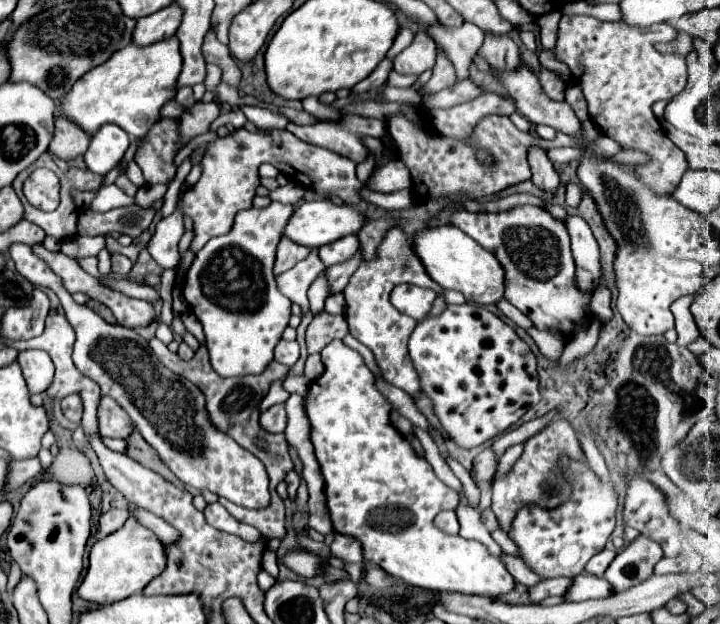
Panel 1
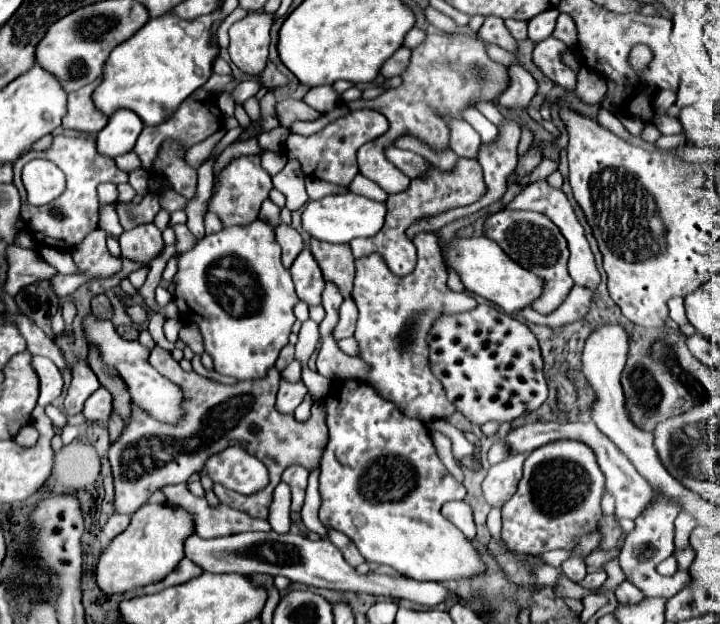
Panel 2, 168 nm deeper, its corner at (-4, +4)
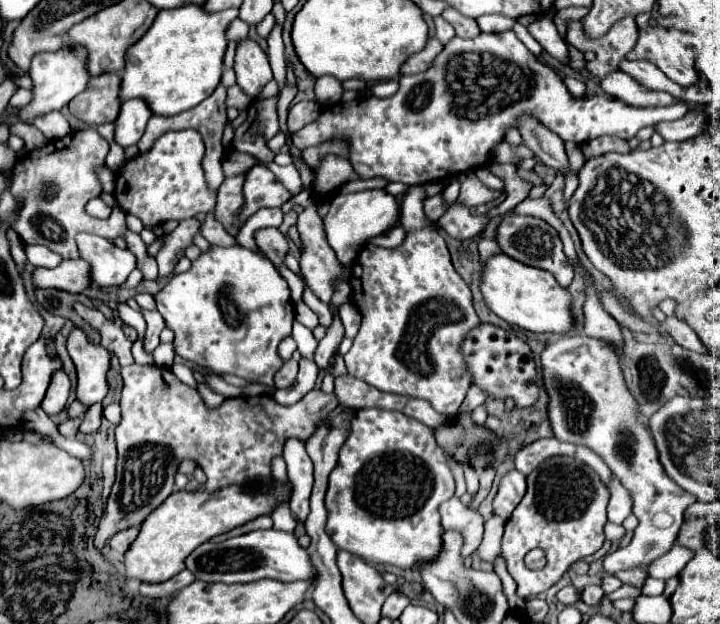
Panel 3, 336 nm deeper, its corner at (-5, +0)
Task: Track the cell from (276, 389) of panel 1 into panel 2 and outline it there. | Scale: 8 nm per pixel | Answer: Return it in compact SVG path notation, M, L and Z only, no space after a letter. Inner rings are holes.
M297 359L293 363L289 363L287 369L281 371L281 377L287 381L299 381L301 379L301 363Z

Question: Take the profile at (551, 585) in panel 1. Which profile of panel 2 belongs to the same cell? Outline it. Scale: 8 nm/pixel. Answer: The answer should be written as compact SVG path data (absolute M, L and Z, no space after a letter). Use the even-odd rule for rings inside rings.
M591 571L585 579L583 579L583 587L587 587L587 589L597 589L597 587L601 587L603 583L605 583L605 579L607 579L607 573L605 571Z

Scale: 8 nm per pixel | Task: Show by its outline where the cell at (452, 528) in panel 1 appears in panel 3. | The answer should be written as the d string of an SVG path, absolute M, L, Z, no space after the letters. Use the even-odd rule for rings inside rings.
M458 497L448 499L440 505L442 515L442 527L458 531L464 539L462 545L462 559L466 559L470 553L474 553L482 541L484 533L484 519L478 511L464 505Z

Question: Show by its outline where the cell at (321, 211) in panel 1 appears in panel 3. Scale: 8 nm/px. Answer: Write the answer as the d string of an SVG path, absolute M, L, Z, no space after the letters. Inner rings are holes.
M372 189L348 195L334 195L330 199L330 211L322 221L328 245L336 251L338 259L344 261L346 267L350 267L360 255L360 249L366 245L366 241L392 227L396 223L396 217L398 217L396 199L388 195L384 189Z

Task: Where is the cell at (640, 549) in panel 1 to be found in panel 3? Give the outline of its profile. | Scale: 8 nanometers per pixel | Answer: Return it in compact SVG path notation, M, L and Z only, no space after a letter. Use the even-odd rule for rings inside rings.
M586 335L562 337L544 349L542 367L544 385L550 395L548 413L554 435L560 441L586 445L596 451L634 499L634 515L640 523L634 529L632 541L604 559L606 573L614 575L622 569L634 567L648 569L674 547L682 515L692 503L696 503L696 497L680 489L664 473L650 429L642 425L638 405L624 385L620 355L612 345Z

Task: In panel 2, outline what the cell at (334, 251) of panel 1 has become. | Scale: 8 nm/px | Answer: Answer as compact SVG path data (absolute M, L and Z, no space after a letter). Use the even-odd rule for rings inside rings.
M309 239L309 249L315 261L321 267L323 279L327 283L335 283L339 293L347 299L351 297L353 277L355 277L355 259L349 245L327 245L317 239Z

